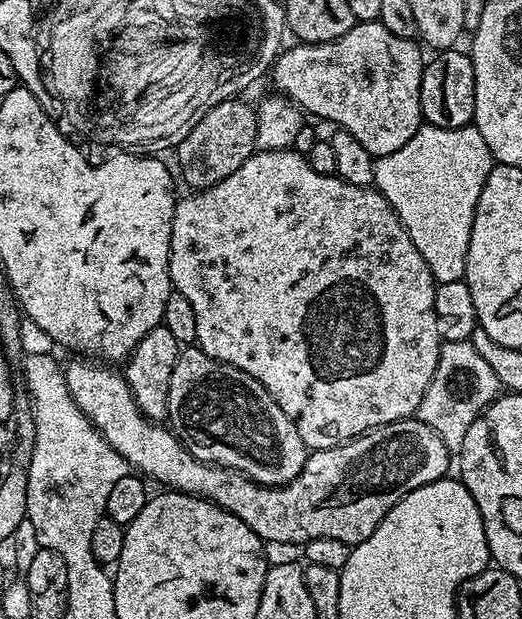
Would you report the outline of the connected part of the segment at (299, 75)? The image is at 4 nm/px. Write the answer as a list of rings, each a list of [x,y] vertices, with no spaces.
[[[380,20],[358,21],[347,31],[347,35],[339,35],[339,39],[306,45],[293,43],[280,54],[271,68],[271,77],[278,86],[280,94],[292,101],[298,109],[306,114],[314,113],[325,121],[337,125],[338,130],[355,135],[363,147],[373,158],[391,155],[391,151],[399,151],[411,135],[421,128],[421,61],[422,46],[416,40],[399,39],[399,35],[391,35]]]

